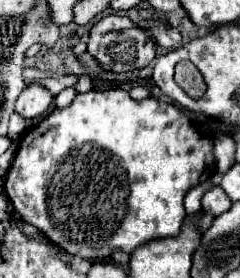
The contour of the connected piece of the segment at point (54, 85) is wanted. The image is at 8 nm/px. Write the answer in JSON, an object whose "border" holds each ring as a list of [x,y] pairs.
{"border":[[[70,75],[60,78],[49,78],[41,81],[39,84],[45,86],[53,96],[56,96],[63,89],[75,86],[78,80],[79,78],[77,76]]]}

